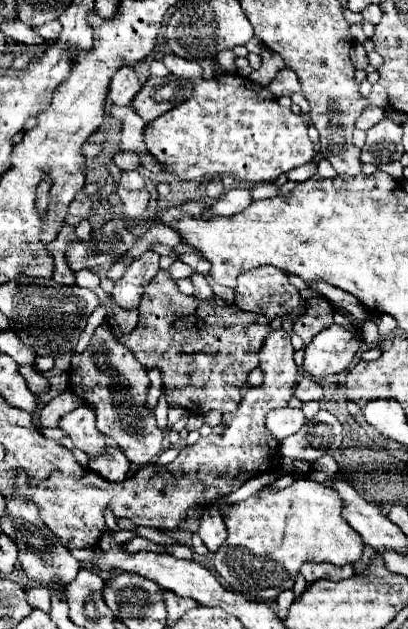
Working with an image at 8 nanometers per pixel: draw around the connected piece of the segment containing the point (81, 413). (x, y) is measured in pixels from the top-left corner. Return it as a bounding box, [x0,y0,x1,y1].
[60,405,110,459]

